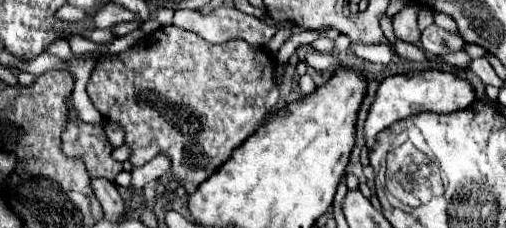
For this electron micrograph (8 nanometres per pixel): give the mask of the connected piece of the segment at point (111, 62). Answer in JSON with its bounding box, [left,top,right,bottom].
[88,26,280,194]

